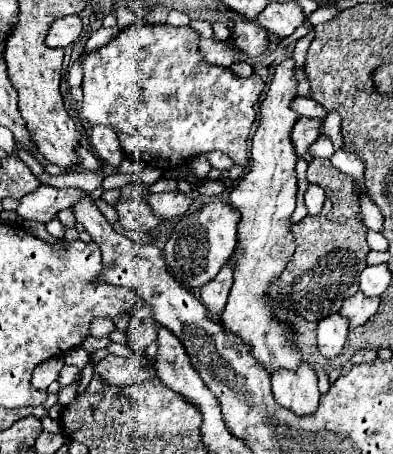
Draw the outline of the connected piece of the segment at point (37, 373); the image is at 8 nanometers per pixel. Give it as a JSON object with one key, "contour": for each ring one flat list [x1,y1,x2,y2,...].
{"contour":[[63,356,52,357,39,364,32,374,32,386,38,390,46,390,51,383,58,379,59,372,64,365]]}

